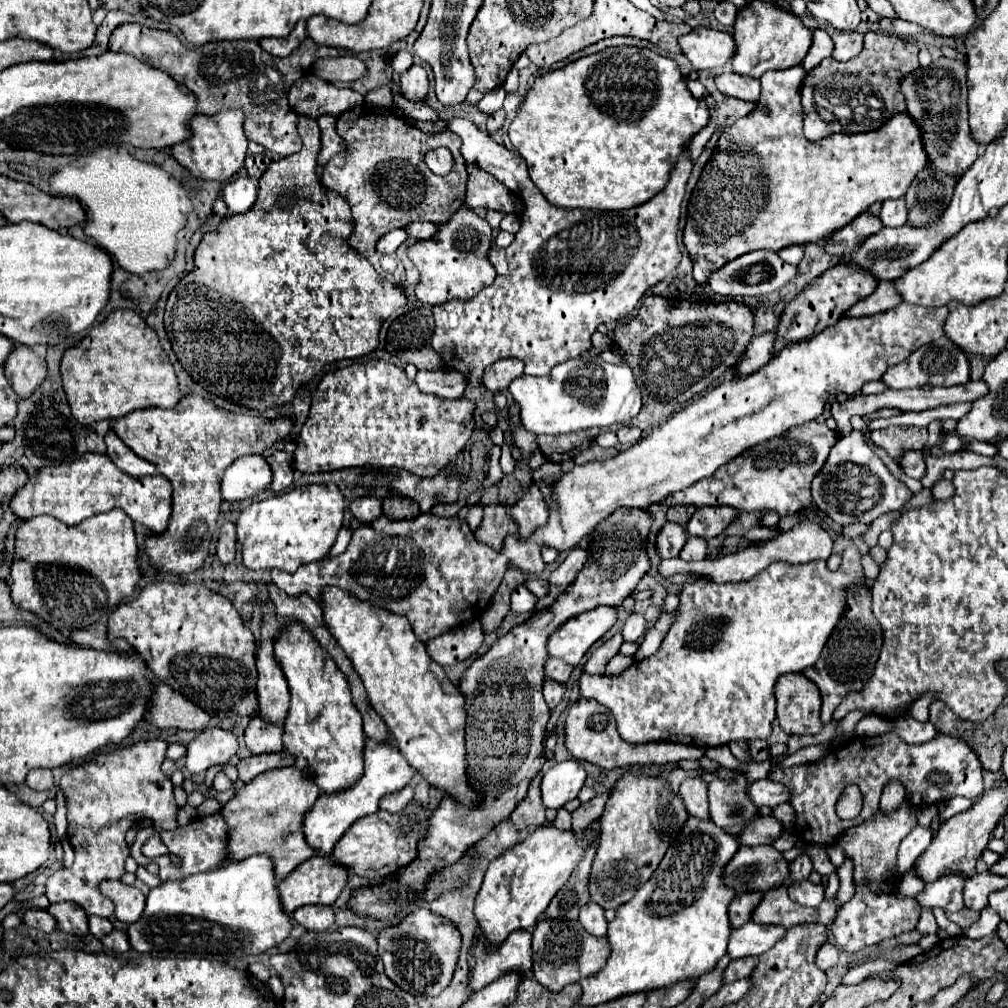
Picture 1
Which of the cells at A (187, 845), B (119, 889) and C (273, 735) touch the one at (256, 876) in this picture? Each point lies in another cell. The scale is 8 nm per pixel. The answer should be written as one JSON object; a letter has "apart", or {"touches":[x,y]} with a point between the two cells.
{"A":{"touches":[196,873]},"B":{"touches":[142,913]},"C":"apart"}

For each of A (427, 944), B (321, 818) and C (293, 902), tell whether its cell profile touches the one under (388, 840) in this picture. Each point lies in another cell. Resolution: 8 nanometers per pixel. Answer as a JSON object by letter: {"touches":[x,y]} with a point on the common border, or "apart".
{"A":"apart","B":{"touches":[352,826]},"C":{"touches":[341,863]}}

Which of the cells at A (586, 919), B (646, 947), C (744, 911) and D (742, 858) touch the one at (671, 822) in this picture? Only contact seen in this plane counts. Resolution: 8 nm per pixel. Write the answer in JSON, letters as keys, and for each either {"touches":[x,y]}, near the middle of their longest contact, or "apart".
{"A":{"touches":[598,903]},"B":{"touches":[658,865]},"C":"apart","D":"apart"}

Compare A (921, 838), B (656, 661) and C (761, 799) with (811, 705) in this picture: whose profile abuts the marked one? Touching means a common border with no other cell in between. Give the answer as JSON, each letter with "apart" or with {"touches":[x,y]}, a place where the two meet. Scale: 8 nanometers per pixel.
{"A":"apart","B":{"touches":[774,685]},"C":"apart"}

